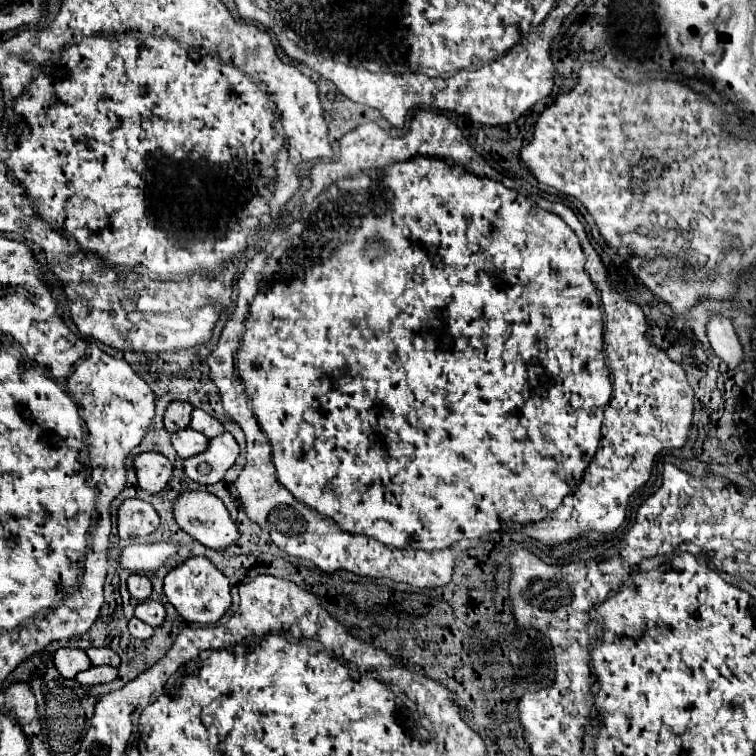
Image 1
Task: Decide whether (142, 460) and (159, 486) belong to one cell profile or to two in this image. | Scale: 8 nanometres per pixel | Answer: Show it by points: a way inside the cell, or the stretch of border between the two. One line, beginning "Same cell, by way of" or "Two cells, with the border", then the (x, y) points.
Same cell, by way of (153, 468), (154, 480)

